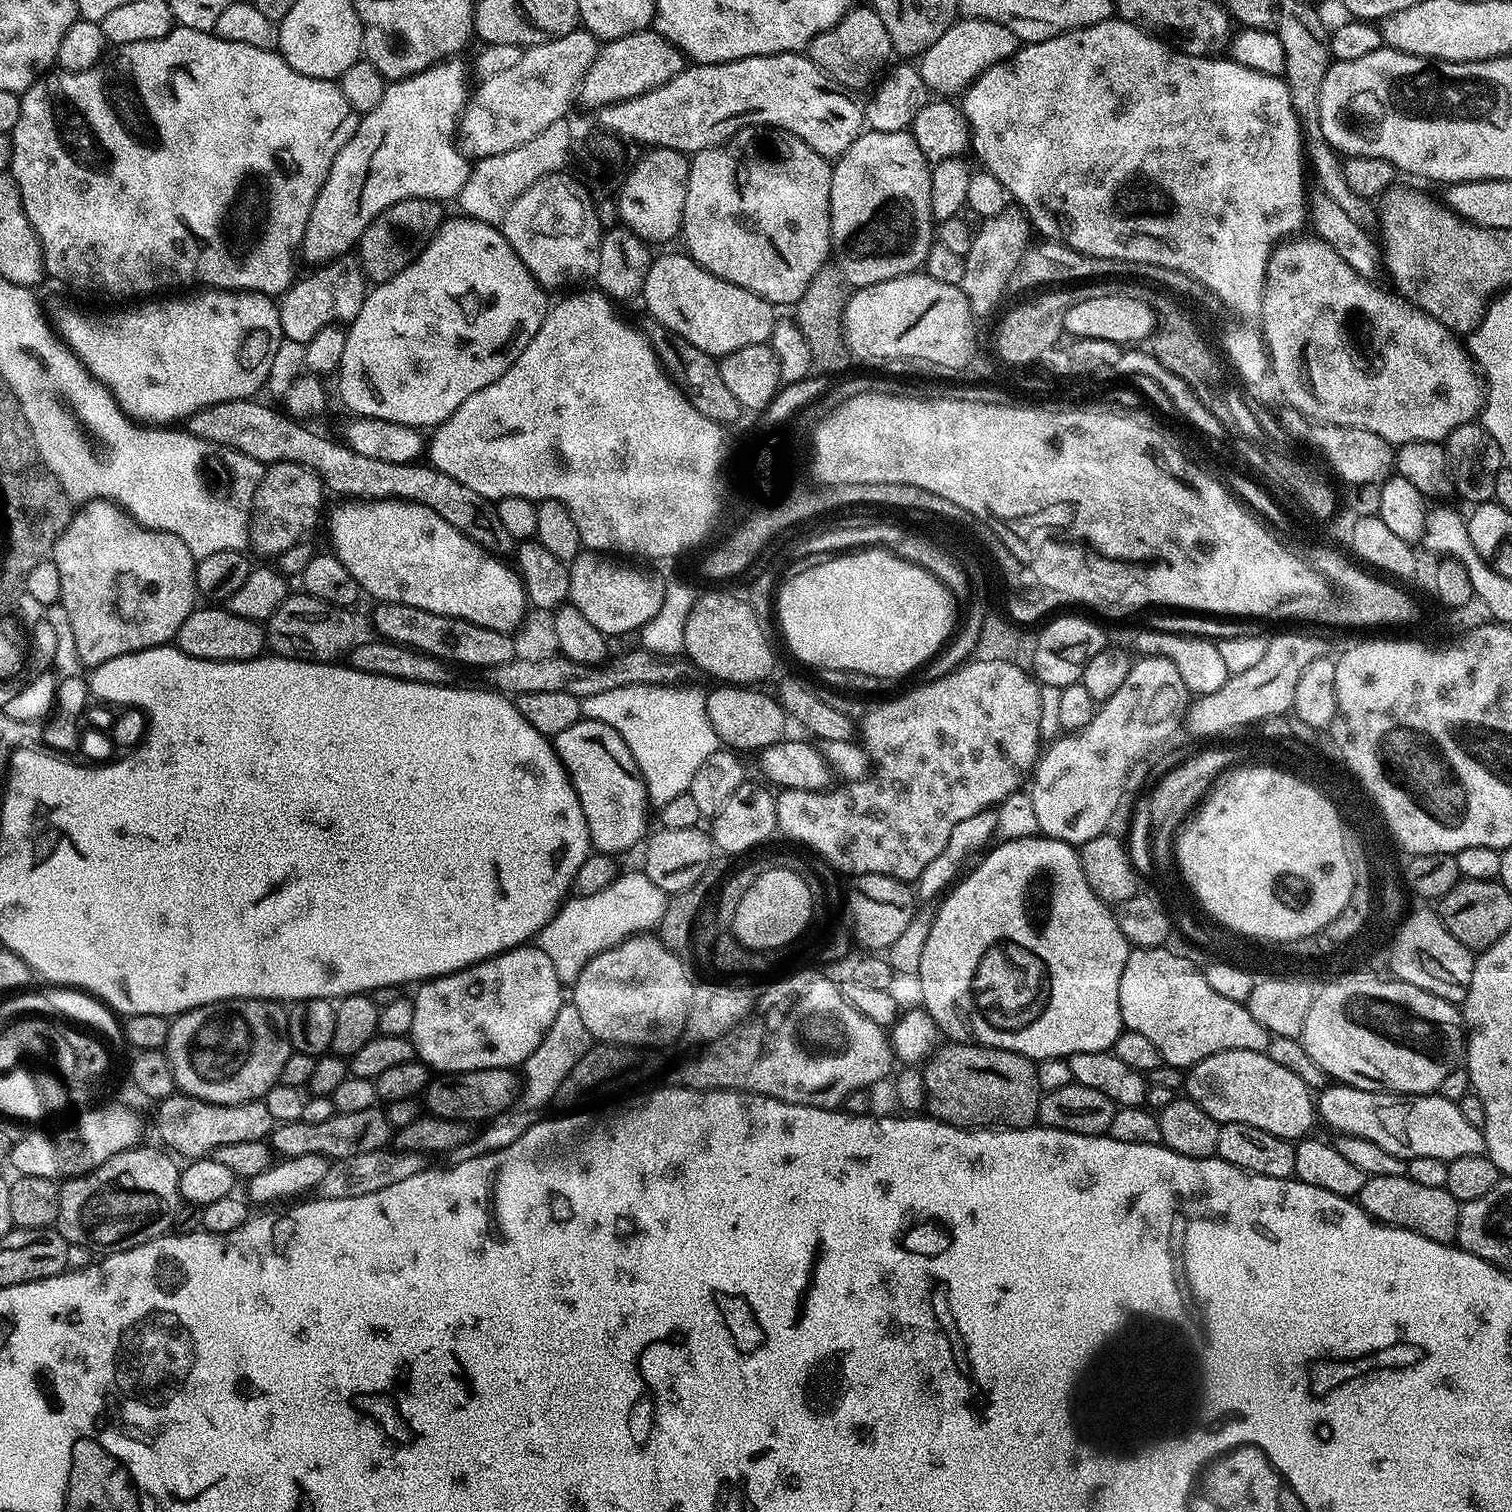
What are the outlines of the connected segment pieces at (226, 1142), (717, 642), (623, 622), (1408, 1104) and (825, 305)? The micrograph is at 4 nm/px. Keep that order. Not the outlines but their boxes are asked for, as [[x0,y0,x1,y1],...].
[[155,1094,274,1161],[684,592,776,686],[569,550,667,636],[1318,1082,1486,1161],[794,266,850,374]]

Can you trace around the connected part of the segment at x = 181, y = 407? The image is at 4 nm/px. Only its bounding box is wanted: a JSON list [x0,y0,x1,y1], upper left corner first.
[54,290,282,426]

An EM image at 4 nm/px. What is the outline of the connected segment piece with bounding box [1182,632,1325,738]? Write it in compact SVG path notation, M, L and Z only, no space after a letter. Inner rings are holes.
M1284 632L1281 636L1272 636L1266 646L1266 654L1262 654L1262 659L1255 665L1250 666L1250 670L1233 672L1229 675L1224 685L1218 690L1205 696L1196 696L1185 707L1182 713L1182 728L1192 736L1216 736L1223 737L1226 730L1234 726L1243 724L1254 724L1271 716L1283 716L1289 711L1294 702L1294 686L1298 684L1298 678L1302 670L1310 662L1314 662L1325 651L1324 644L1320 640L1315 640L1312 636L1299 636L1296 632Z

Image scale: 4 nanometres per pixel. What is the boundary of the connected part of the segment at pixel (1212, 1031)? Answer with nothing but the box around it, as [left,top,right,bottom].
[1118,947,1270,1070]

